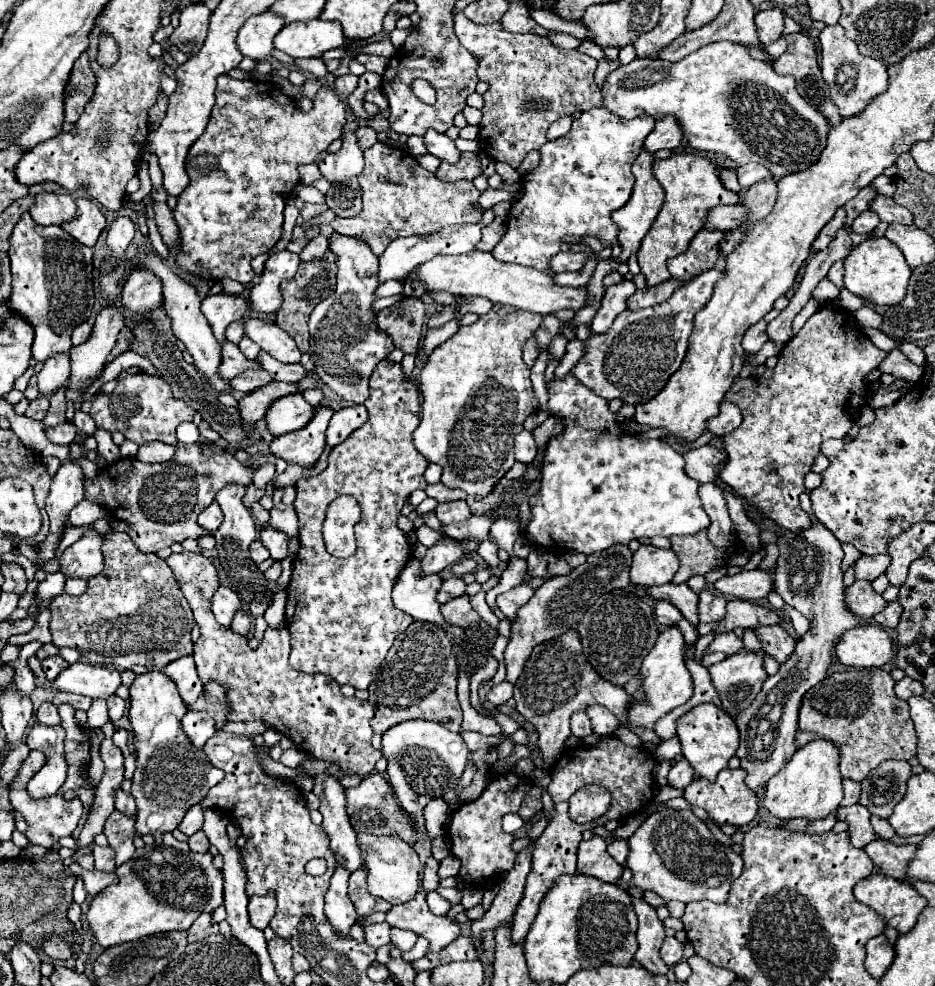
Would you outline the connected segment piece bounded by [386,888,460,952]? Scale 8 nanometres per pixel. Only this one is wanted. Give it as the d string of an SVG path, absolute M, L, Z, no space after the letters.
M424 888L416 892L414 900L394 906L386 914L386 922L390 926L412 930L418 936L430 940L428 952L440 952L442 948L446 948L452 940L460 936L460 926L456 920L448 916L436 916L430 912L426 904Z

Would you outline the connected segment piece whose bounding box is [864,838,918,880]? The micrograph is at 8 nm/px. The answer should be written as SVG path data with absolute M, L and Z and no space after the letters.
M874 840L870 842L864 852L872 858L872 862L876 866L880 866L880 870L896 880L904 880L906 876L906 870L910 866L910 862L914 860L914 854L916 854L916 844L904 844L904 846L898 846L898 844L892 844L888 840Z

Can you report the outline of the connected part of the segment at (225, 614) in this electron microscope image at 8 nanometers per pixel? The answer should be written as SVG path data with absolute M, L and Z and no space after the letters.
M220 586L216 590L216 596L212 598L212 612L218 620L220 626L224 628L230 628L232 624L232 618L234 614L242 608L240 604L240 596L232 590L232 588L226 588L226 586Z

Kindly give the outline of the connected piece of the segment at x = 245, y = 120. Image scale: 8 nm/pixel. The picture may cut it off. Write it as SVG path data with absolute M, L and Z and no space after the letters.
M228 74L218 78L216 104L210 114L206 132L192 144L186 158L190 176L188 188L178 196L174 218L182 234L182 246L176 254L176 264L202 280L232 278L248 284L254 278L250 260L270 250L282 234L282 210L286 196L300 182L298 166L314 162L336 138L340 138L346 124L346 104L340 96L322 86L312 98L312 110L302 112L294 98L280 92L272 82L234 80Z

